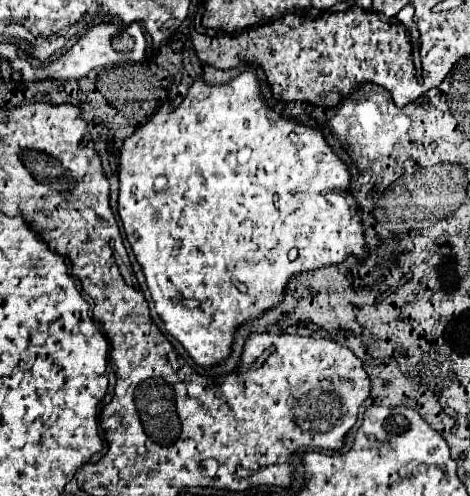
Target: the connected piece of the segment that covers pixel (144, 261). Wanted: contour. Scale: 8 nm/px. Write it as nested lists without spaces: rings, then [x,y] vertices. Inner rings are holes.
[[[252,70],[242,72],[236,76],[232,82],[222,84],[222,86],[208,86],[202,80],[194,82],[194,86],[188,90],[186,98],[182,104],[174,110],[170,106],[164,106],[160,112],[156,112],[150,122],[146,122],[142,128],[138,128],[130,138],[124,140],[122,146],[122,156],[120,156],[120,198],[118,198],[118,214],[122,218],[122,226],[126,230],[128,242],[136,254],[138,264],[144,270],[146,284],[150,290],[150,296],[154,300],[156,312],[160,314],[168,334],[172,334],[194,358],[196,364],[200,366],[212,366],[216,362],[222,362],[230,354],[230,344],[234,330],[244,324],[250,318],[260,316],[264,310],[276,306],[282,300],[282,290],[292,274],[312,270],[316,266],[328,266],[328,264],[340,264],[348,254],[354,254],[358,258],[366,256],[364,250],[364,238],[362,238],[362,226],[360,226],[360,210],[358,204],[352,196],[346,194],[350,182],[348,168],[340,162],[340,158],[330,150],[326,144],[324,136],[314,130],[300,126],[276,112],[270,112],[266,104],[260,100],[260,90],[256,82],[256,74]],[[240,148],[250,148],[252,158],[246,164],[238,162],[238,152]],[[158,176],[166,176],[168,184],[166,190],[156,192],[154,190],[154,180]],[[296,248],[298,258],[290,260],[288,250]]]

